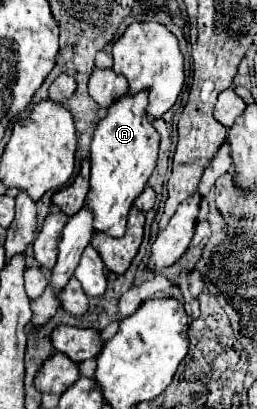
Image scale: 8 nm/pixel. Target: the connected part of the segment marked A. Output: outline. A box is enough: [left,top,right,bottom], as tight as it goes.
[87,89,159,237]

